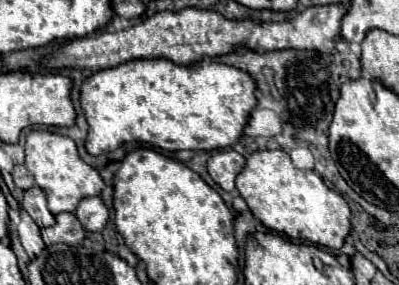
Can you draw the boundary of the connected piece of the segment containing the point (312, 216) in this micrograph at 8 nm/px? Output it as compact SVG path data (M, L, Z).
M284 149L254 151L236 179L236 189L256 219L290 239L306 239L316 245L340 249L350 233L348 203L336 191L326 187L316 171L296 169Z

